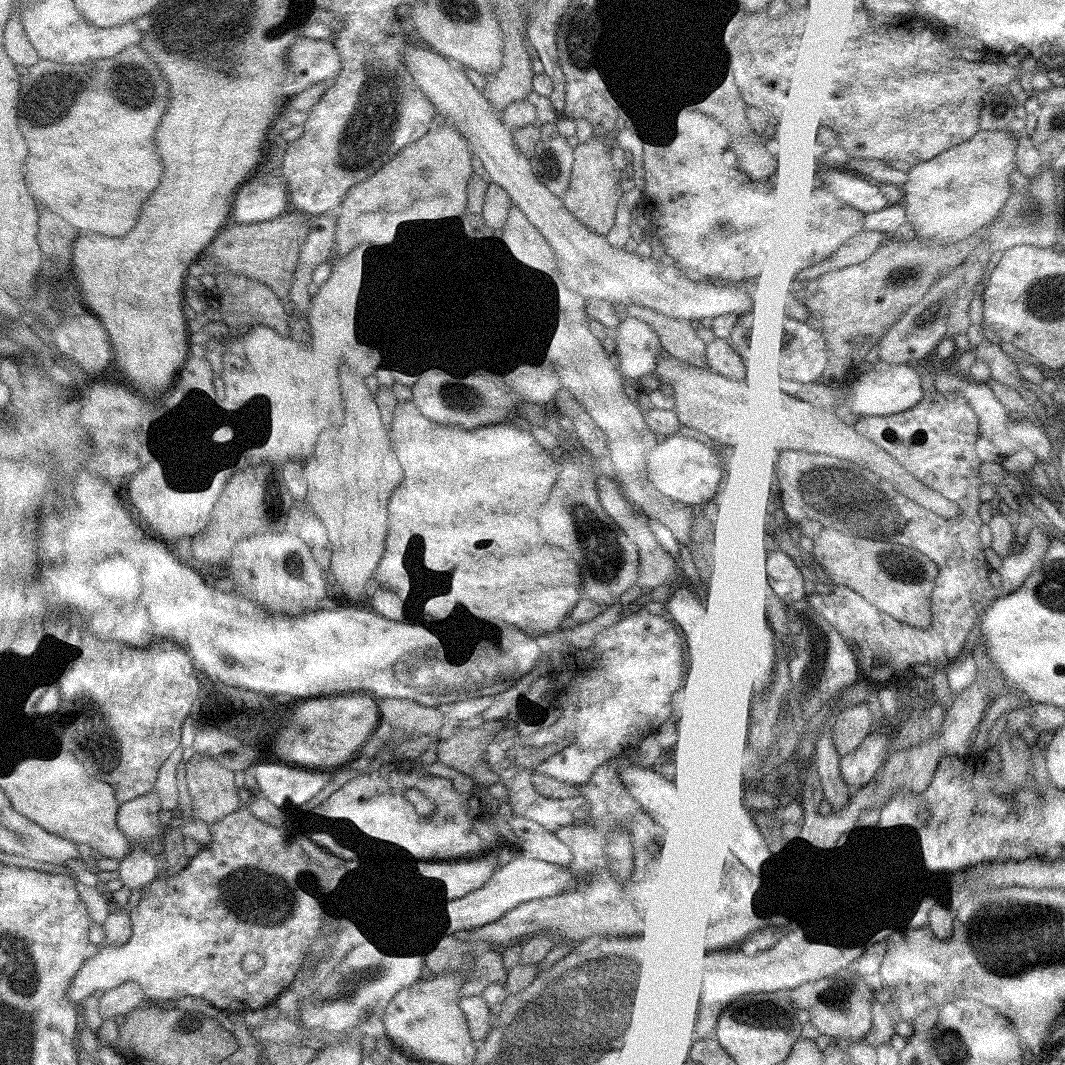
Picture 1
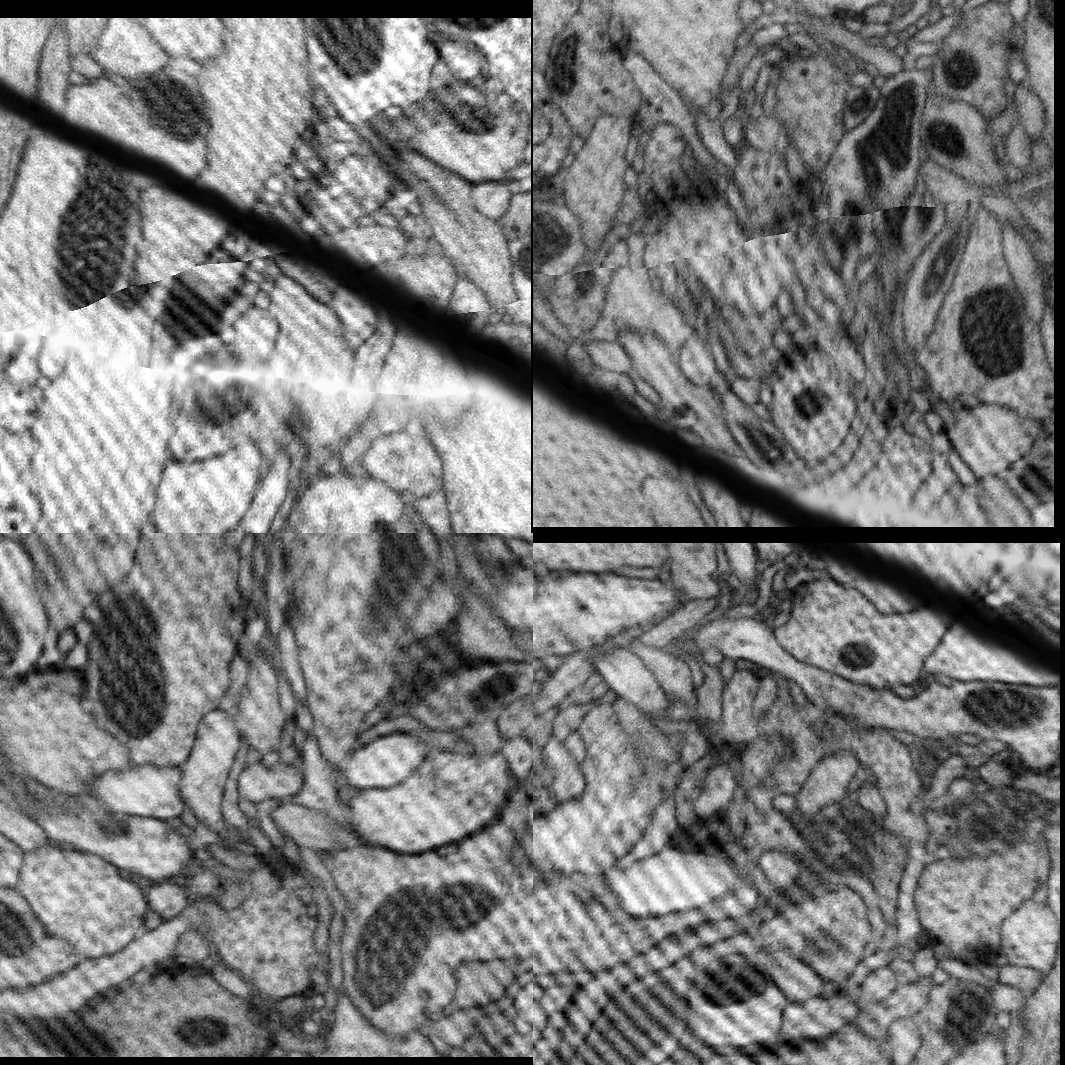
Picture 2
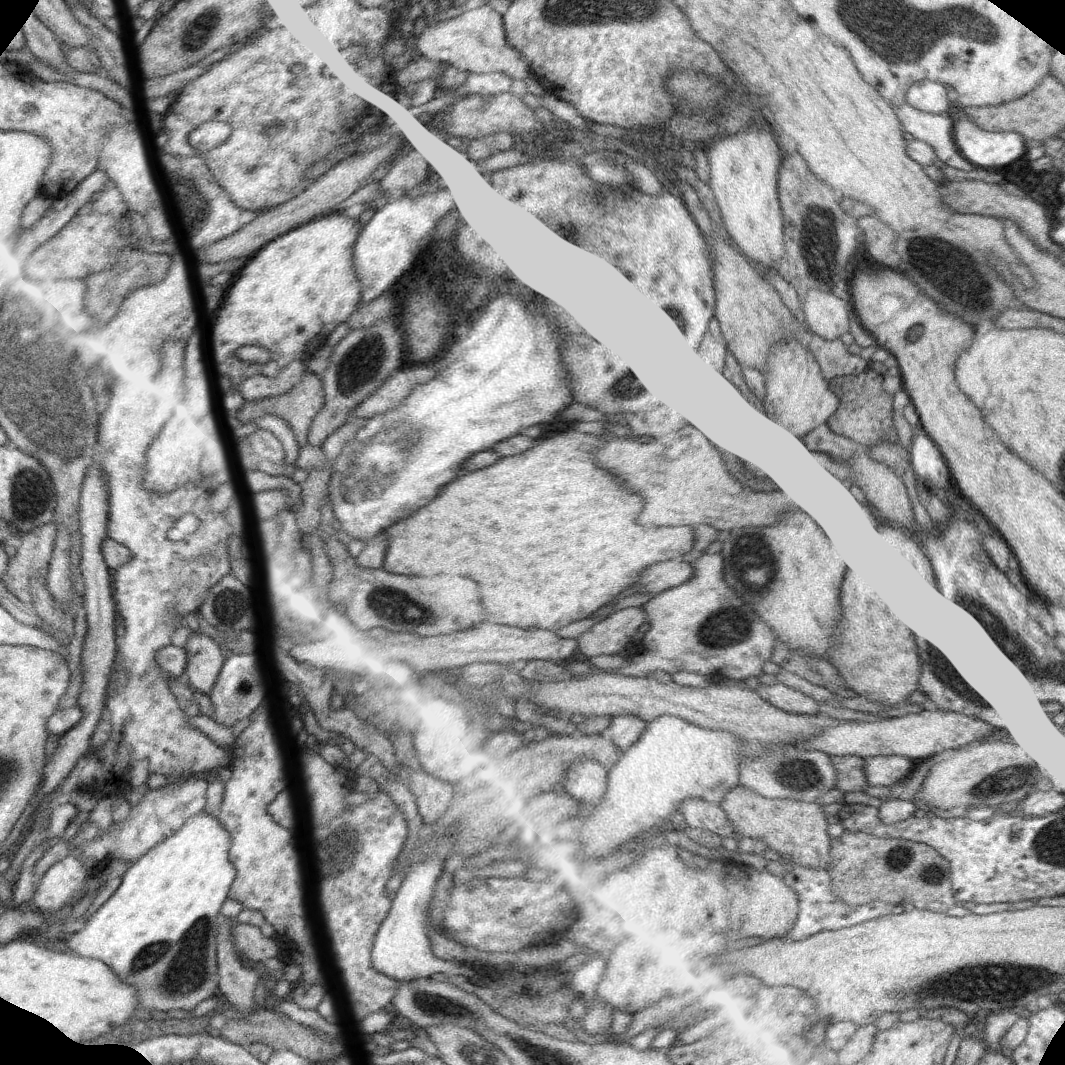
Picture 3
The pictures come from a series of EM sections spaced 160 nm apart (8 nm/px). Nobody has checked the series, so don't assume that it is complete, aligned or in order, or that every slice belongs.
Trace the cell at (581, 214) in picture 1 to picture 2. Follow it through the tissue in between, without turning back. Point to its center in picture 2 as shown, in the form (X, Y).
(595, 179)

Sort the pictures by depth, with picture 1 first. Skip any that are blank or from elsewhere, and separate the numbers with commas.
1, 3, 2

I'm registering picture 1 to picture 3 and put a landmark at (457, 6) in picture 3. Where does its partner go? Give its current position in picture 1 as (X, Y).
(114, 846)

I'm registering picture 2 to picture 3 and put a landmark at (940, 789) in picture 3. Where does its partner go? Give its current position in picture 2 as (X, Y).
(490, 147)

